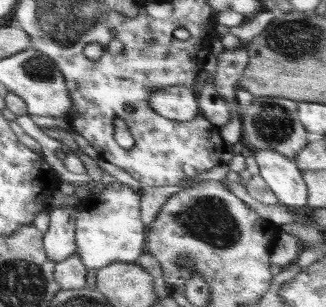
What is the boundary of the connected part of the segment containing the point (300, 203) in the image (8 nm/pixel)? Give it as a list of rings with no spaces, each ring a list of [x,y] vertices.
[[[256,149],[254,156],[260,168],[259,177],[278,198],[278,203],[302,208],[307,206],[307,187],[294,159],[288,159],[275,149]]]

